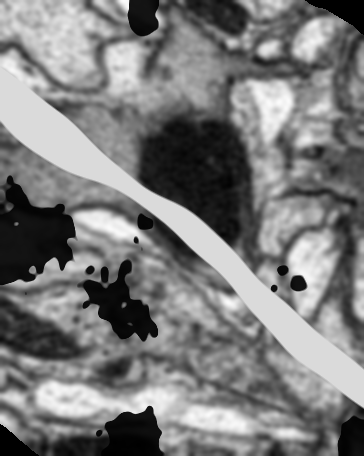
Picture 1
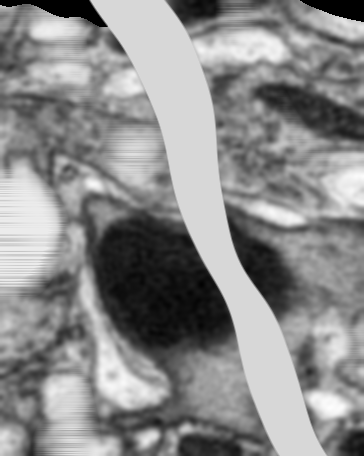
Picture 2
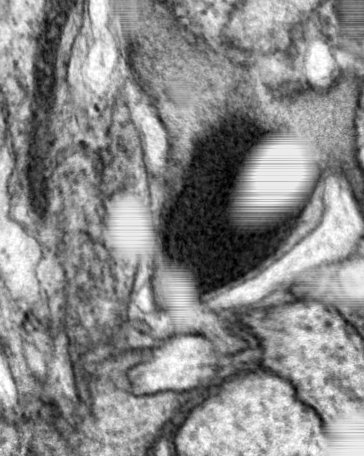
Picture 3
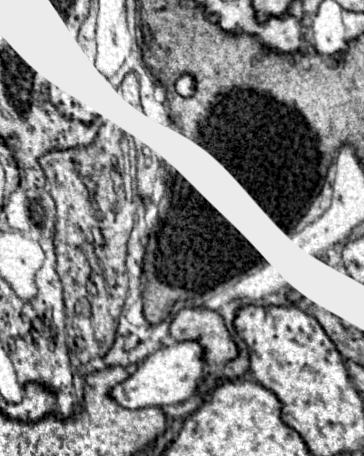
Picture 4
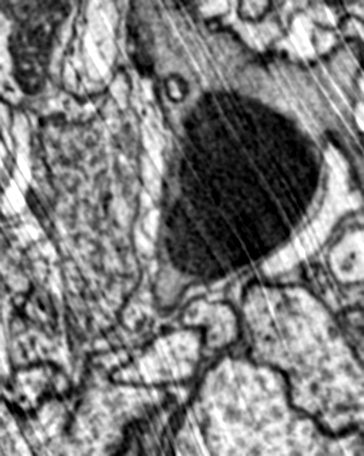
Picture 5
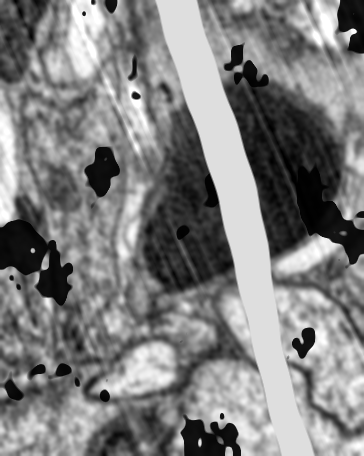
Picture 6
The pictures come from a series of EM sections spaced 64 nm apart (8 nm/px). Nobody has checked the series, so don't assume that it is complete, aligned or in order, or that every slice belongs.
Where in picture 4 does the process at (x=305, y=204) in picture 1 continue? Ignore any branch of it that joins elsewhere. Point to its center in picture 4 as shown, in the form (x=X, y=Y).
(x=190, y=324)

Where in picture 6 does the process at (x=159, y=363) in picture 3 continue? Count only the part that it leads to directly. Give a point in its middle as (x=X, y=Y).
(x=149, y=367)

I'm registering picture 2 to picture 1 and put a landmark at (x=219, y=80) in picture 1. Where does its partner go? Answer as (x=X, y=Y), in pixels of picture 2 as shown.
(x=183, y=387)

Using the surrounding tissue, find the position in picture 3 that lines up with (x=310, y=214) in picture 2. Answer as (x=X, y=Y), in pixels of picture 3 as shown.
(x=137, y=111)

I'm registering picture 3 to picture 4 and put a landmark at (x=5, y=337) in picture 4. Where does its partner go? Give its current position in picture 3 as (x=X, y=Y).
(x=0, y=330)

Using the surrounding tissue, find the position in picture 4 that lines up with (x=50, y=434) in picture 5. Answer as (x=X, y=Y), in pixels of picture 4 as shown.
(x=49, y=439)

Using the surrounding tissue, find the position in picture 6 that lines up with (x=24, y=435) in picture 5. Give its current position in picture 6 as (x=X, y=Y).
(x=9, y=436)

